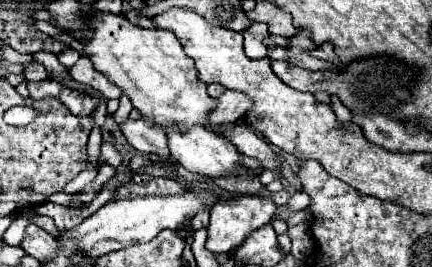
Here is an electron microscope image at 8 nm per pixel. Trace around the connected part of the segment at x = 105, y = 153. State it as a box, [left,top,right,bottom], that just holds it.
[100,143,122,167]

